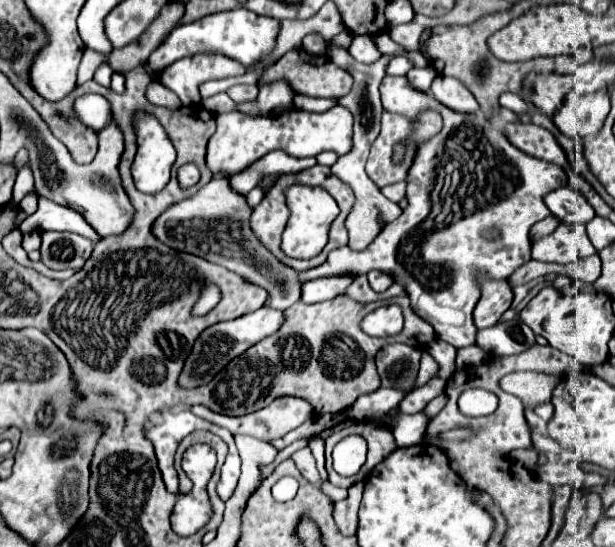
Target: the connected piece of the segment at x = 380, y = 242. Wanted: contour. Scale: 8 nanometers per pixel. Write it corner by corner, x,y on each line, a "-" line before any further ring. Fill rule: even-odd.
384,77
380,85
382,93
382,107
394,113
402,113
408,117
416,117
424,109
436,109
442,113
444,127
432,139
420,143
416,157
410,165
406,177
406,199
408,205
398,219
388,223
384,231
364,249
354,251
348,245
334,249
328,253
328,259
310,271
300,273
300,281
312,281
320,277
334,277
334,275
360,275
372,269
392,273
396,281
408,289
408,297
412,301
412,309
424,321
428,321
436,335
454,345
456,349
476,345
476,325
472,321
472,309
478,303
478,285
472,275
478,271
492,279
508,279
518,267
530,261
530,227
536,221
542,221
550,215
548,207
544,205
544,195
562,183
566,185
566,173
548,161
534,159
520,149
512,147
508,139
498,141
498,131
492,129
490,121
484,117
482,111
478,113
458,113
442,103
438,103
432,93
422,93
414,89
406,77
-
484,229
498,229
500,237
494,241
486,241
480,233

